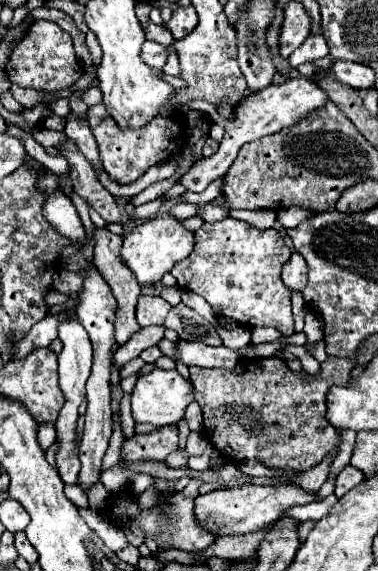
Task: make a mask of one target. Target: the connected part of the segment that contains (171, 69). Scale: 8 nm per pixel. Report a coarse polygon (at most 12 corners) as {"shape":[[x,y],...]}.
{"shape":[[170,48],[168,62],[162,72],[168,76],[180,76],[180,64],[174,48]]}

